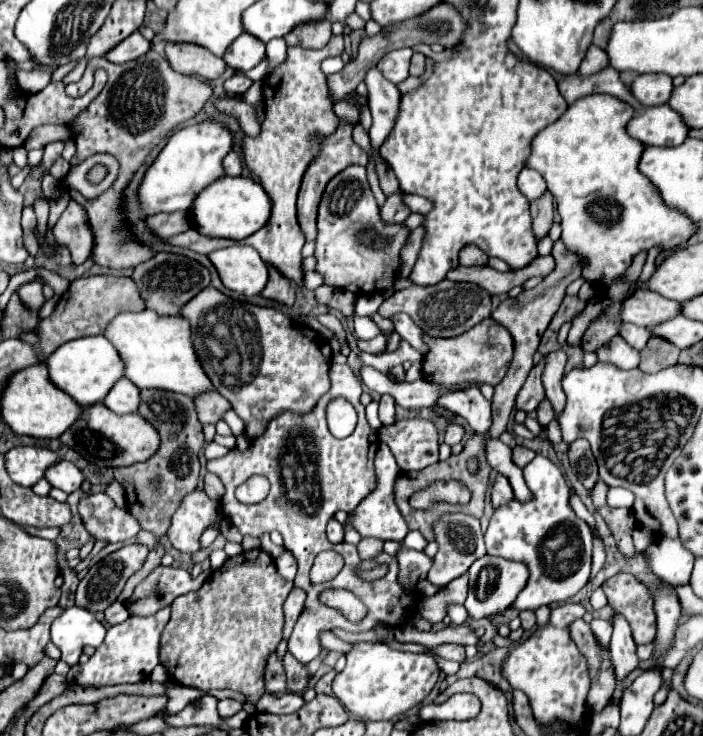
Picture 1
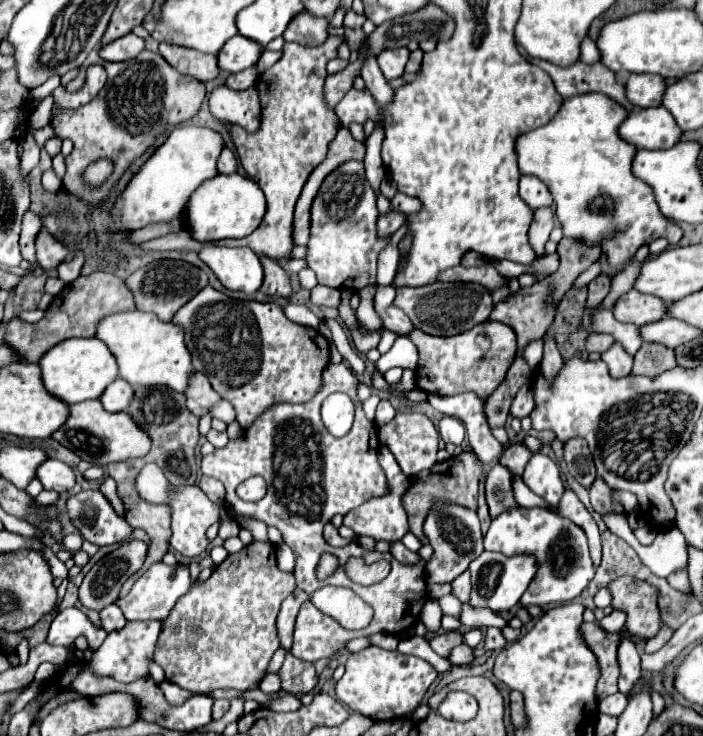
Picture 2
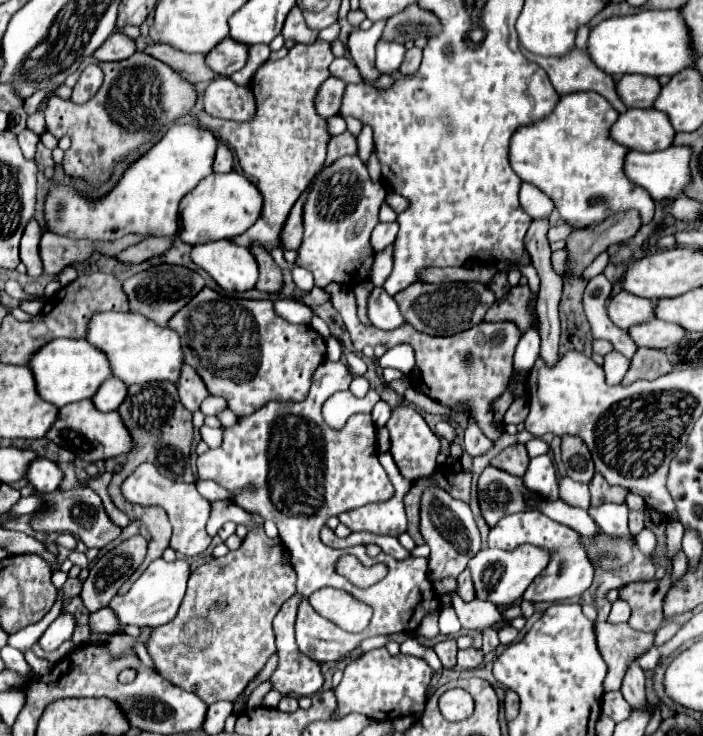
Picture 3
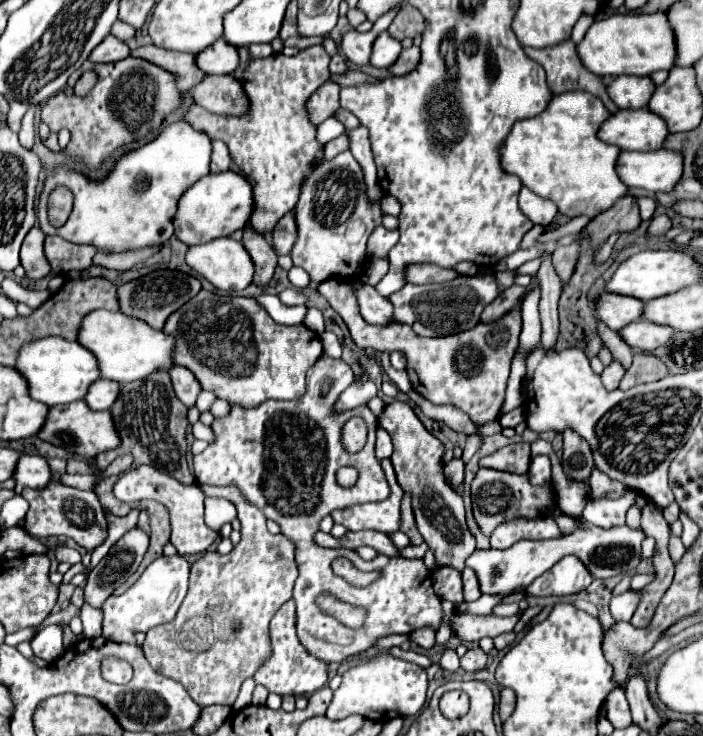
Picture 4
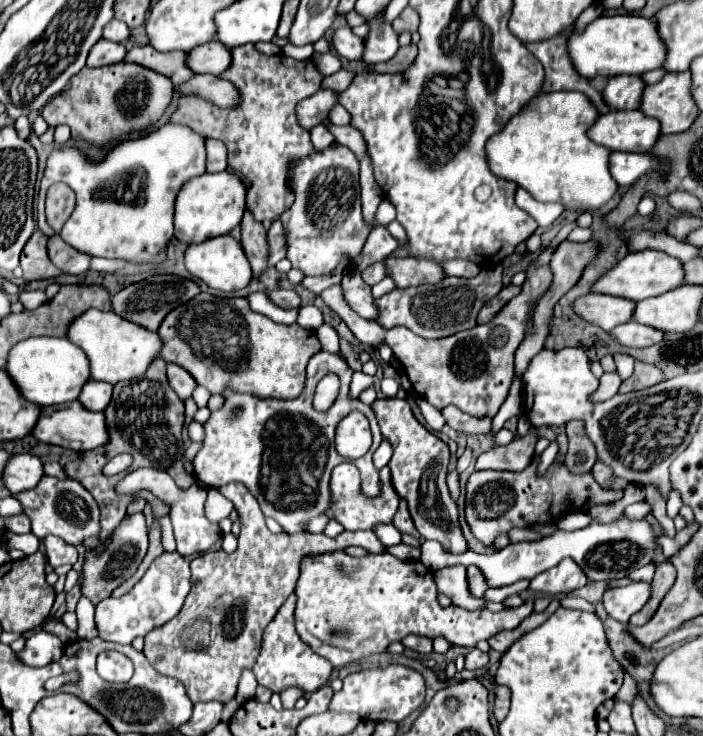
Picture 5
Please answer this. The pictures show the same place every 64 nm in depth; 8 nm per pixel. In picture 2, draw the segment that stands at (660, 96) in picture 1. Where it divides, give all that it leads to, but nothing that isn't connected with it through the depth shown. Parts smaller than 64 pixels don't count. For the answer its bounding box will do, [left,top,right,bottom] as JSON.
[626,74,666,108]

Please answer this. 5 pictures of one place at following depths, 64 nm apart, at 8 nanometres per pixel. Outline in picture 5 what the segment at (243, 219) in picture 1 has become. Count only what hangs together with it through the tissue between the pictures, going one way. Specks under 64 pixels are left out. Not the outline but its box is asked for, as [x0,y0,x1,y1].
[174,170,246,244]

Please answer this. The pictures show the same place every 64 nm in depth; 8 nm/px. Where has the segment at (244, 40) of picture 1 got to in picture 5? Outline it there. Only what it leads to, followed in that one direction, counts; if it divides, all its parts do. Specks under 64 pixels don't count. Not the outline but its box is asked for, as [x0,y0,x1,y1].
[188,40,232,74]

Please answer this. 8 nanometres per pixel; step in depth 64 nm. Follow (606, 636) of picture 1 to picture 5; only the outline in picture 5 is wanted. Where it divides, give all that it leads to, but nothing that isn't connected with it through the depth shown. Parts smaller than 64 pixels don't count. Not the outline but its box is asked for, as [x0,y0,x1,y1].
[604,582,650,624]

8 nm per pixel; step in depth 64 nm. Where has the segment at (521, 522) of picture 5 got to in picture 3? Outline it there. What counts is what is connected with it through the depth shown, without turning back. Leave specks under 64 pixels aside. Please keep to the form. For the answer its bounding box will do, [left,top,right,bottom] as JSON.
[478,466,530,526]

